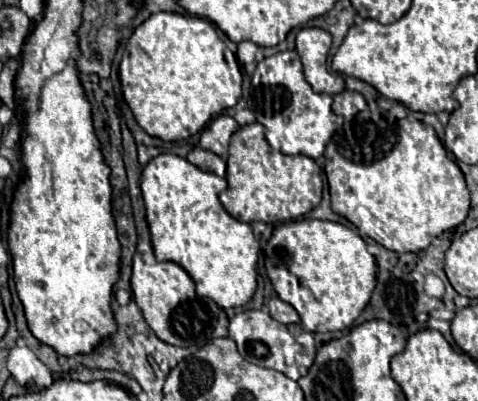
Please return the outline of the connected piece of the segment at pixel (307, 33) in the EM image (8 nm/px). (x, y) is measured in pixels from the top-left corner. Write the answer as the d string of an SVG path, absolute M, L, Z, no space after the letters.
M304 27L296 35L296 53L302 59L306 81L316 93L336 95L344 91L345 82L342 76L332 73L326 67L330 45L332 35L318 27Z

